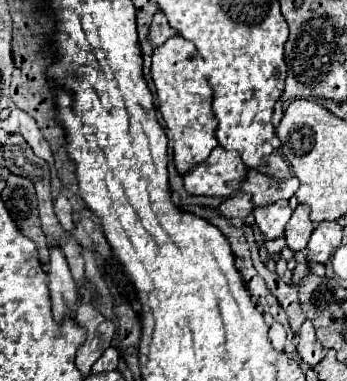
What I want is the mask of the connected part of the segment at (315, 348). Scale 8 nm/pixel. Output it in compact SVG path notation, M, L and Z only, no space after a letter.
M304 321L302 329L298 333L298 357L308 365L316 365L324 355L326 355L326 349L316 339L312 323Z

